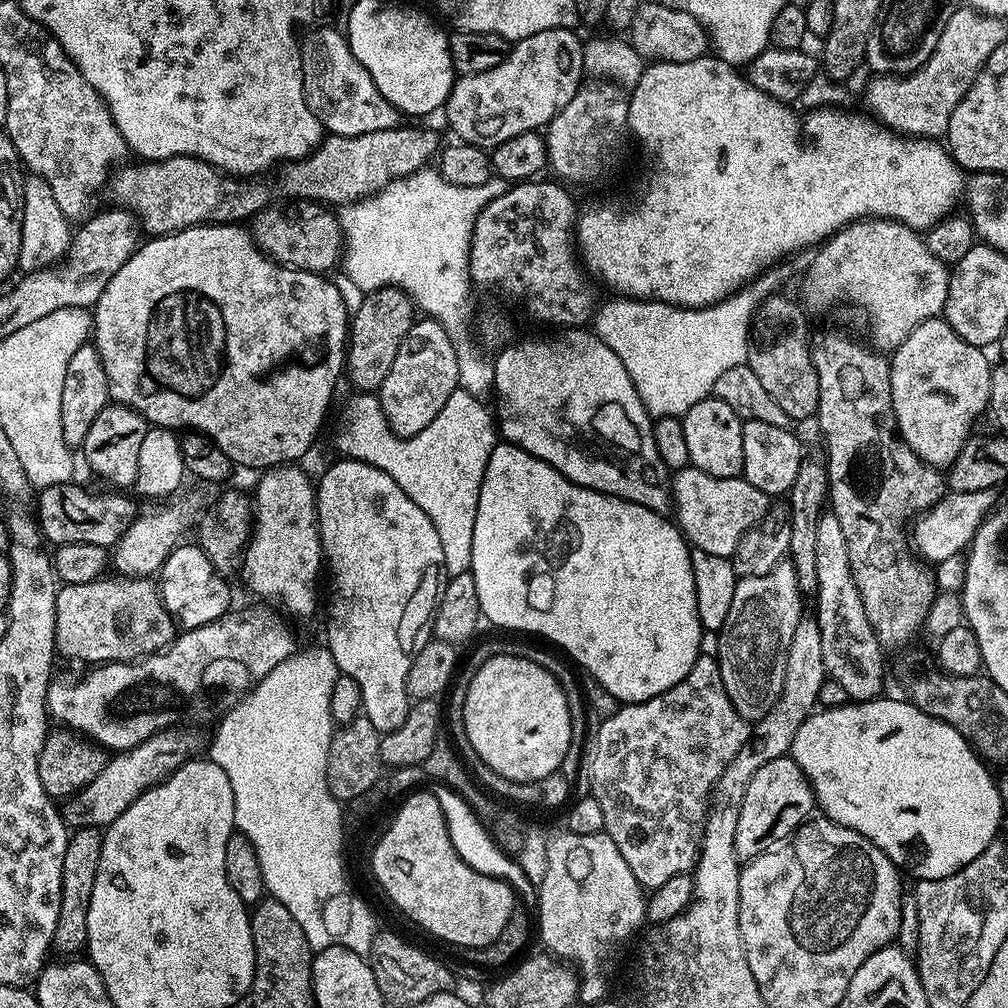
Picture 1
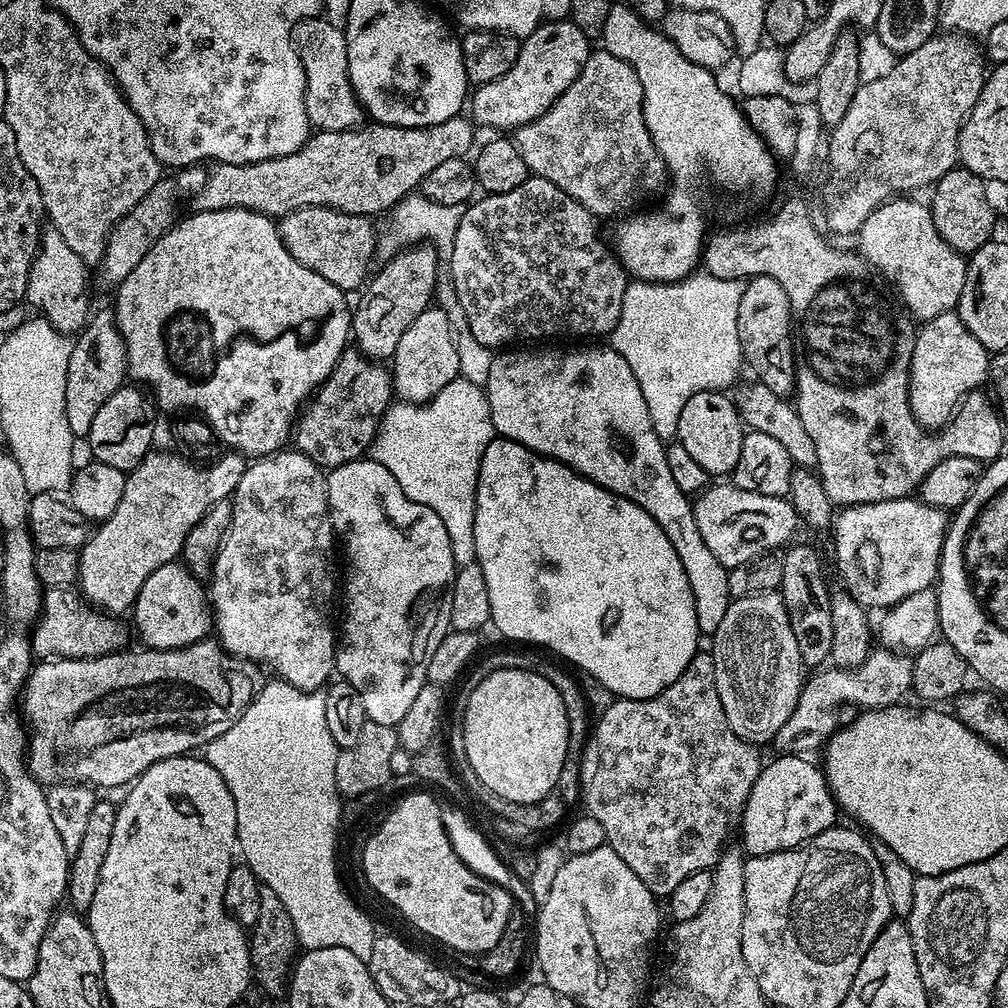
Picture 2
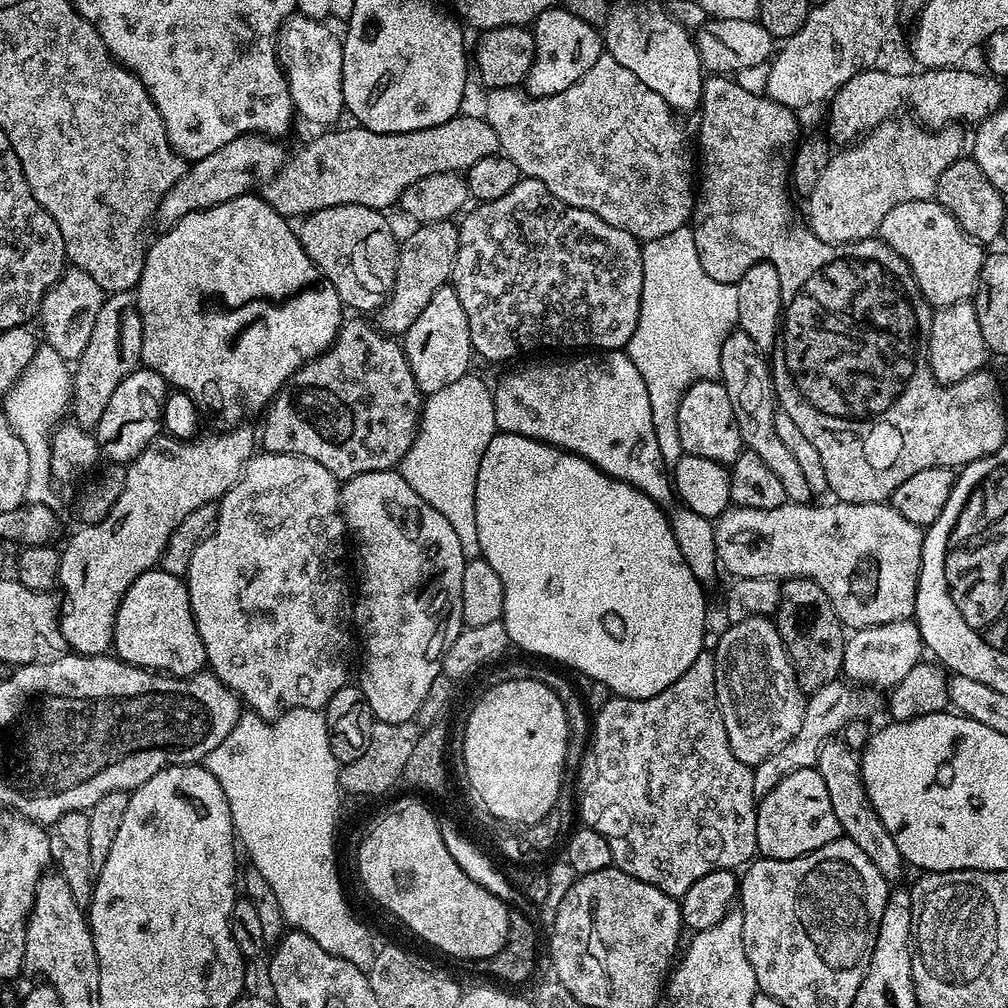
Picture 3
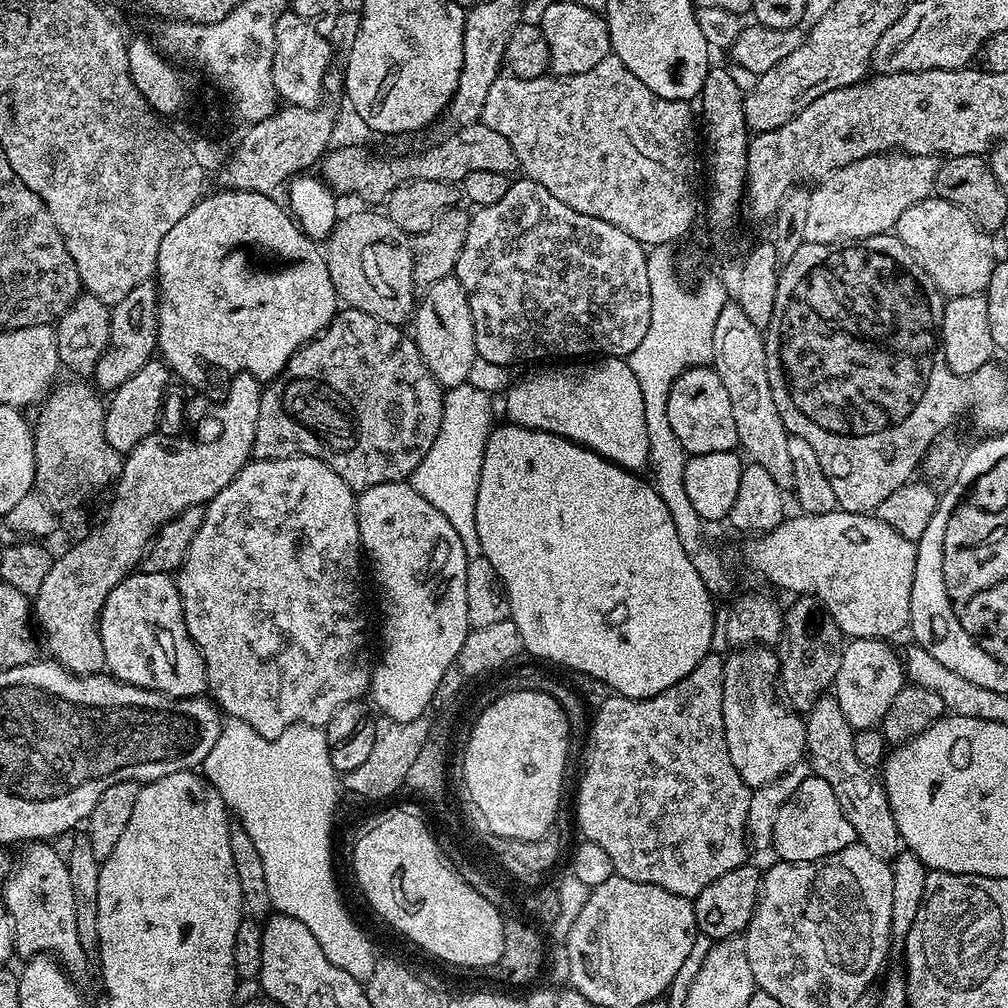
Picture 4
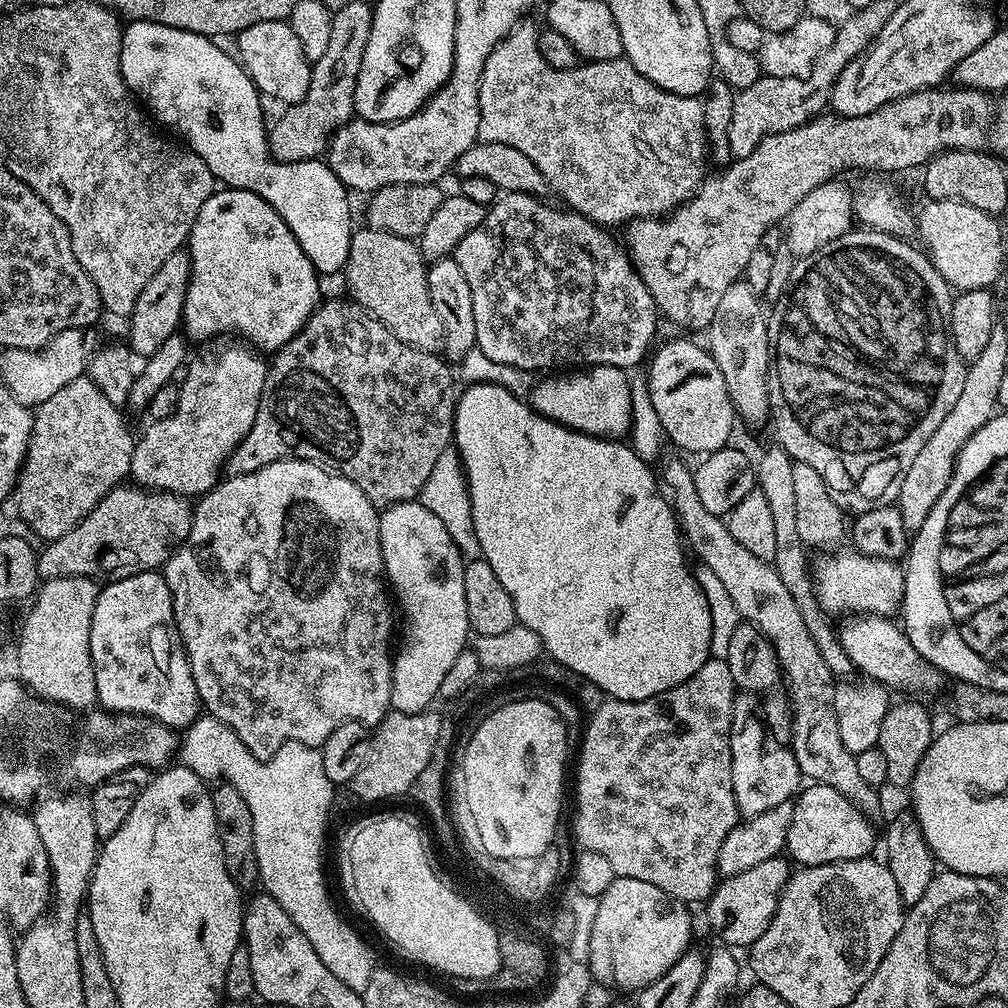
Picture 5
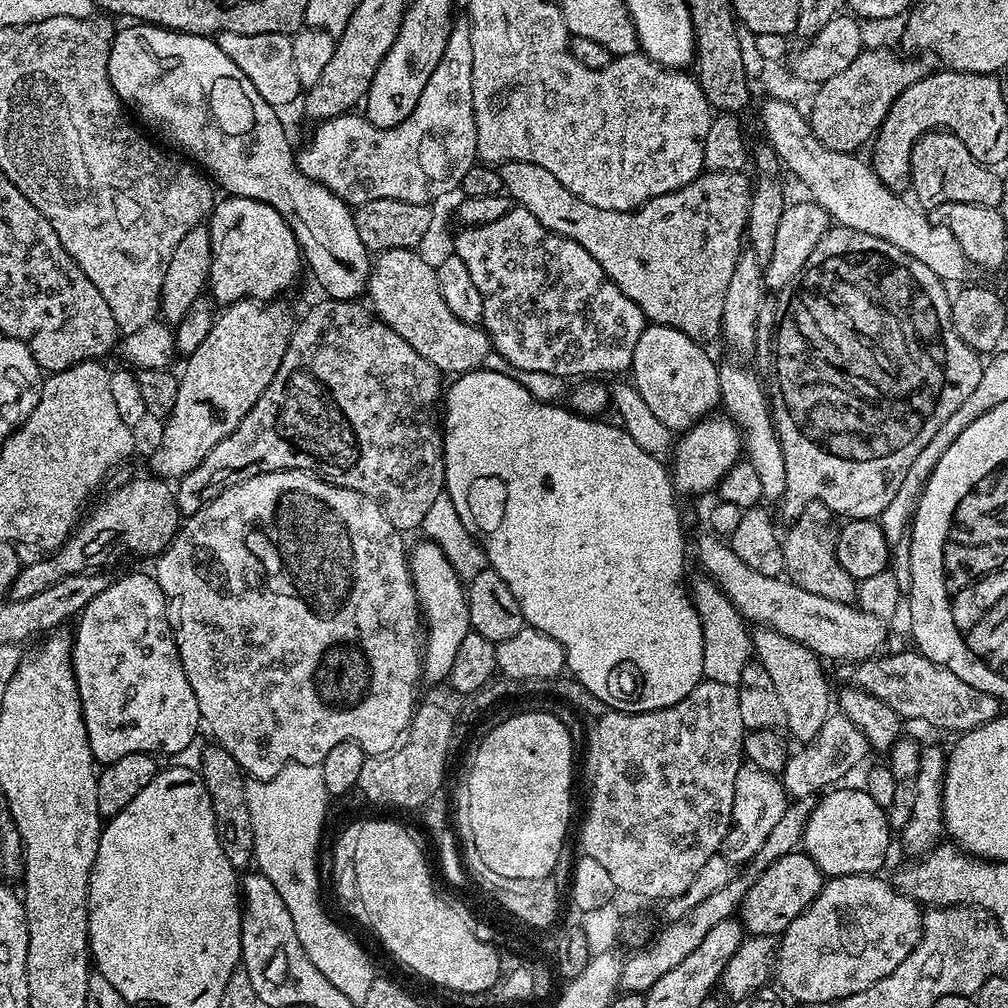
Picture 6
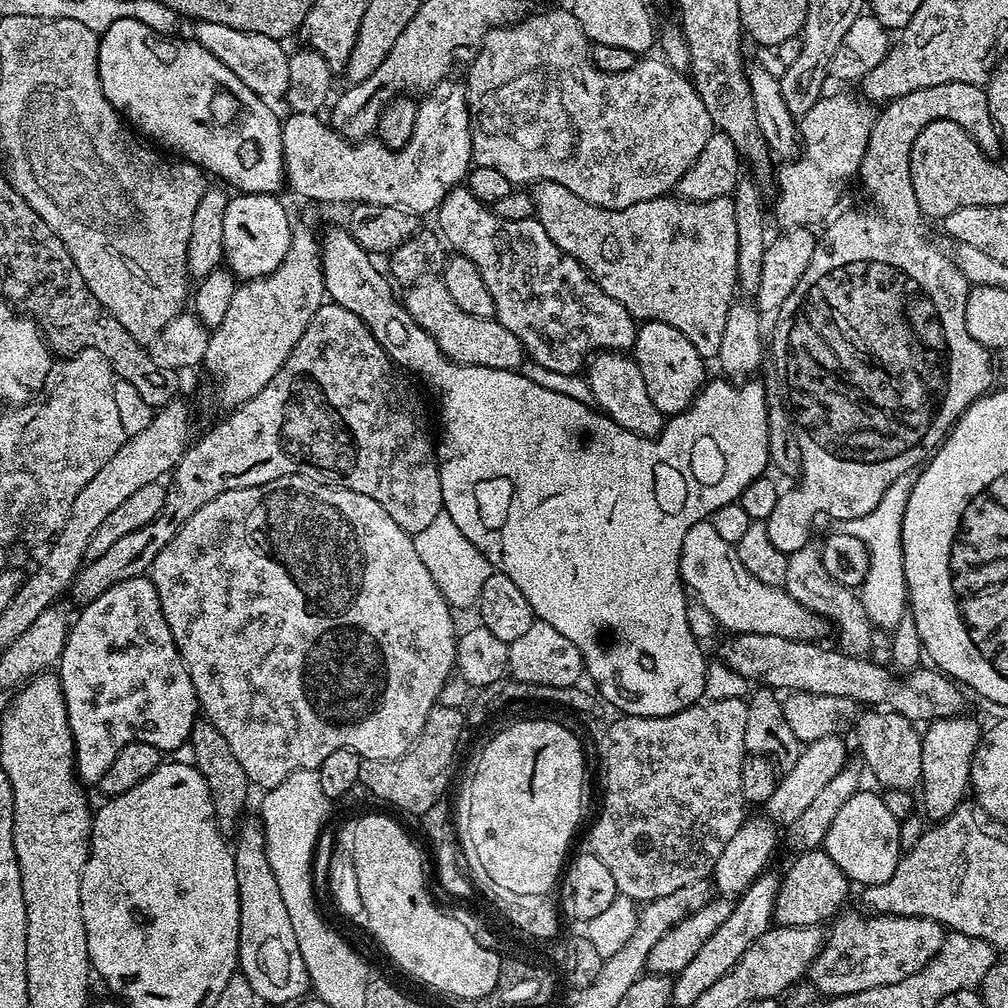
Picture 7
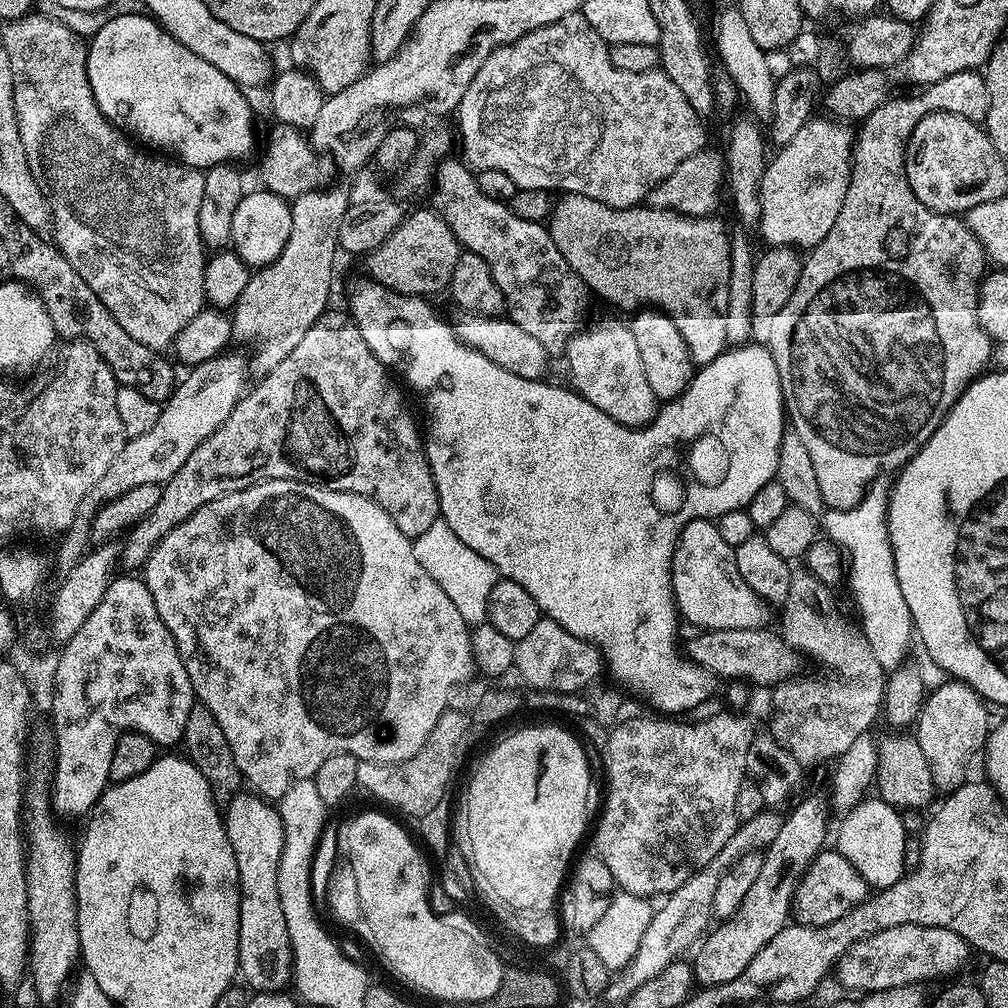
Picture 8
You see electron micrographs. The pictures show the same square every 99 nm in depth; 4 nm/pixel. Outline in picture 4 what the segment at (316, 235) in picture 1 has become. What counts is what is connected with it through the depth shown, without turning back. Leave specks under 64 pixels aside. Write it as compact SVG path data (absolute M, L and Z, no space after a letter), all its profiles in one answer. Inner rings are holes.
M368 211L372 212L352 212L345 220L344 217L337 219L332 233L323 241L322 251L330 270L330 282L334 282L337 297L347 307L382 318L382 322L404 326L418 304L412 240L409 233L394 226L383 211Z

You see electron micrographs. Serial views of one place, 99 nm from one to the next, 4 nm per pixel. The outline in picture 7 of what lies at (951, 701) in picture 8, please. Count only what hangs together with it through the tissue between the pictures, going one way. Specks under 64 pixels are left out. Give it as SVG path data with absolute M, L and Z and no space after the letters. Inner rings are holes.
M968 714L933 720L922 732L922 774L918 785L924 791L923 815L932 822L942 822L965 799L970 788L972 756L980 745L982 728Z

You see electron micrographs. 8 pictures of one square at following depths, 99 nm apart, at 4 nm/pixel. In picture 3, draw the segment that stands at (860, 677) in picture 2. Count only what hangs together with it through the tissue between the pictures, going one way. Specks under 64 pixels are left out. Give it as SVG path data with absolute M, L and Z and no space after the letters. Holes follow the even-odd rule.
M840 678L830 681L816 692L811 693L804 706L804 717L802 726L798 726L798 734L794 734L794 738L790 738L790 742L786 742L778 750L774 750L774 754L770 754L770 758L766 758L761 764L752 768L754 794L757 798L774 790L774 786L778 786L778 782L786 774L803 768L816 768L819 762L819 752L824 744L839 737L839 732L847 724L852 724L855 720L862 719L863 716L872 716L879 708L881 711L882 696L880 700L879 695L881 696L881 693L871 687L857 686L855 683L845 682Z

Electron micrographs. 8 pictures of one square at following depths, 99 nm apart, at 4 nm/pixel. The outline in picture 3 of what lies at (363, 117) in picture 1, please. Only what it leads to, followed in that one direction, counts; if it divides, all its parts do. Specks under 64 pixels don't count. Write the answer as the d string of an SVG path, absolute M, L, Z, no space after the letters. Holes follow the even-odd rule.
M293 14L280 27L278 55L280 66L290 90L293 109L300 112L312 124L332 126L336 119L345 115L344 95L342 94L342 50L341 37L328 29L322 20L311 20Z

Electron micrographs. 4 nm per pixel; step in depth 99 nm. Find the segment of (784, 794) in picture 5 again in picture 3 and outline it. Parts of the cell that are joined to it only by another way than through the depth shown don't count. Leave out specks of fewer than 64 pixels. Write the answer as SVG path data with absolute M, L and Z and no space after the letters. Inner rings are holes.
M751 616L727 627L719 633L714 645L716 701L734 758L755 766L798 734L806 696L796 681L795 666L779 636L775 619Z

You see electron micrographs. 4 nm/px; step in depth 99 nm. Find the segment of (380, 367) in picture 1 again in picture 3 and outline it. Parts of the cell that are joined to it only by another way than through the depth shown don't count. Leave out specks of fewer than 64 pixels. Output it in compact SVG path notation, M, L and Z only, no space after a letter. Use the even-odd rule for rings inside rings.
M439 220L413 229L399 245L400 257L396 263L396 280L392 291L388 293L384 305L374 313L376 327L393 338L403 337L410 326L414 326L414 318L426 310L426 302L430 302L436 291L451 281L458 258L459 227L452 220Z

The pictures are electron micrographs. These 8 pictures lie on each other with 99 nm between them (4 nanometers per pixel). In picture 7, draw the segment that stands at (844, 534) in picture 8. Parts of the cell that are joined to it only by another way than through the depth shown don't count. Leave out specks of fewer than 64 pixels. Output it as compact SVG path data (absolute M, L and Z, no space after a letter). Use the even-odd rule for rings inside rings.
M903 475L895 479L883 494L878 508L862 518L843 521L842 530L860 539L870 555L870 568L862 585L858 588L860 603L867 612L869 621L875 627L894 628L905 619L908 603L905 581L904 547L901 544L902 518L905 516L906 502L912 492L914 482Z

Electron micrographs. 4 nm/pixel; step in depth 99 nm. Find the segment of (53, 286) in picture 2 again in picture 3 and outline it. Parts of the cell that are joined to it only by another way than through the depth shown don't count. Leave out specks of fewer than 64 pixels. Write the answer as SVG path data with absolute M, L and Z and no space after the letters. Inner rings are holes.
M69 267L64 275L60 277L52 289L42 298L38 321L44 327L43 339L62 358L69 362L80 359L86 350L86 342L90 338L90 333L94 331L94 322L98 319L98 310L102 310L106 299L106 294L90 274L86 274L80 268Z

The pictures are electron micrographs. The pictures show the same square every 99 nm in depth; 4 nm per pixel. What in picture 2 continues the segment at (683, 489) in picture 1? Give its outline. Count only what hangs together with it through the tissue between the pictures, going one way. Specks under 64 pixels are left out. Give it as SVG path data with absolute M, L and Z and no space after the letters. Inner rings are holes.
M716 482L704 488L695 497L692 509L698 532L706 546L710 546L710 554L729 570L751 565L772 554L768 552L775 548L783 549L792 540L801 520L785 497L750 494L750 490L742 490L731 482Z

